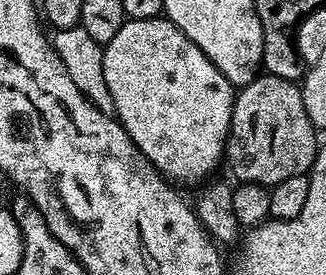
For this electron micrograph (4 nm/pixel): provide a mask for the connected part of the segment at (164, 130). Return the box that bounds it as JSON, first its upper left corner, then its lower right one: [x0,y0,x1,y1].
[102,16,236,183]

